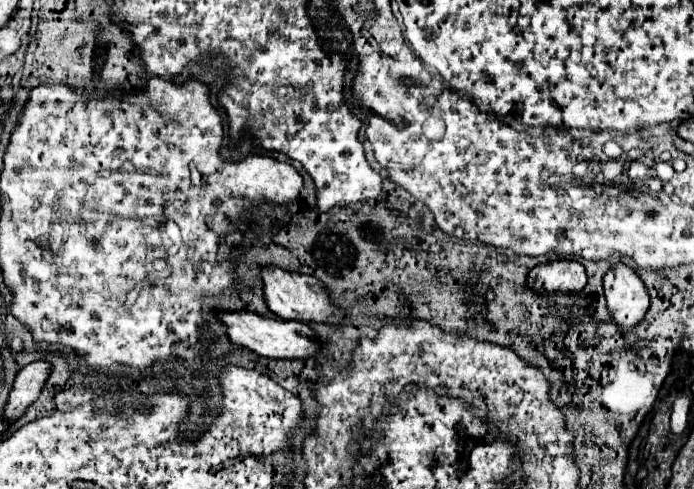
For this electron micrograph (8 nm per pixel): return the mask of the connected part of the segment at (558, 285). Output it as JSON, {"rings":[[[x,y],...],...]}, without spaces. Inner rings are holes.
{"rings":[[[550,261],[536,265],[530,277],[540,277],[540,287],[546,291],[582,291],[586,285],[586,269],[578,261]]]}

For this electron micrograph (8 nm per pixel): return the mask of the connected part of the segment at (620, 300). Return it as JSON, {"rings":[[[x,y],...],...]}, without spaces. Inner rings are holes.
{"rings":[[[622,263],[614,265],[604,275],[604,293],[612,319],[616,325],[622,325],[622,329],[636,327],[650,307],[650,295],[644,281],[632,267]]]}

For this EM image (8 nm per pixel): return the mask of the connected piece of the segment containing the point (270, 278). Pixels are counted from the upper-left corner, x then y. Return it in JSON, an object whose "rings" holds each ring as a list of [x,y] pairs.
{"rings":[[[262,267],[260,271],[264,281],[264,301],[272,313],[276,313],[280,319],[296,319],[296,321],[318,321],[318,323],[338,323],[344,315],[342,309],[338,309],[324,287],[316,277],[304,275],[304,273],[290,273],[278,267]]]}

